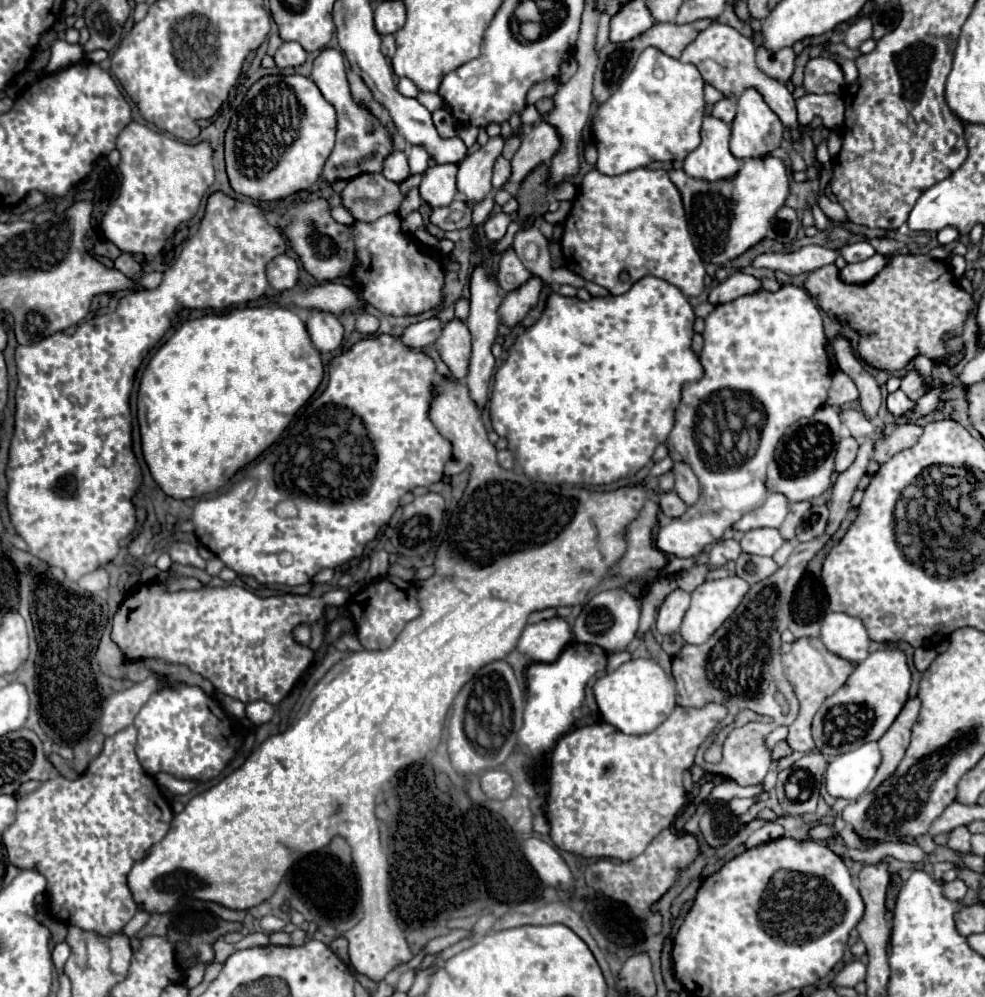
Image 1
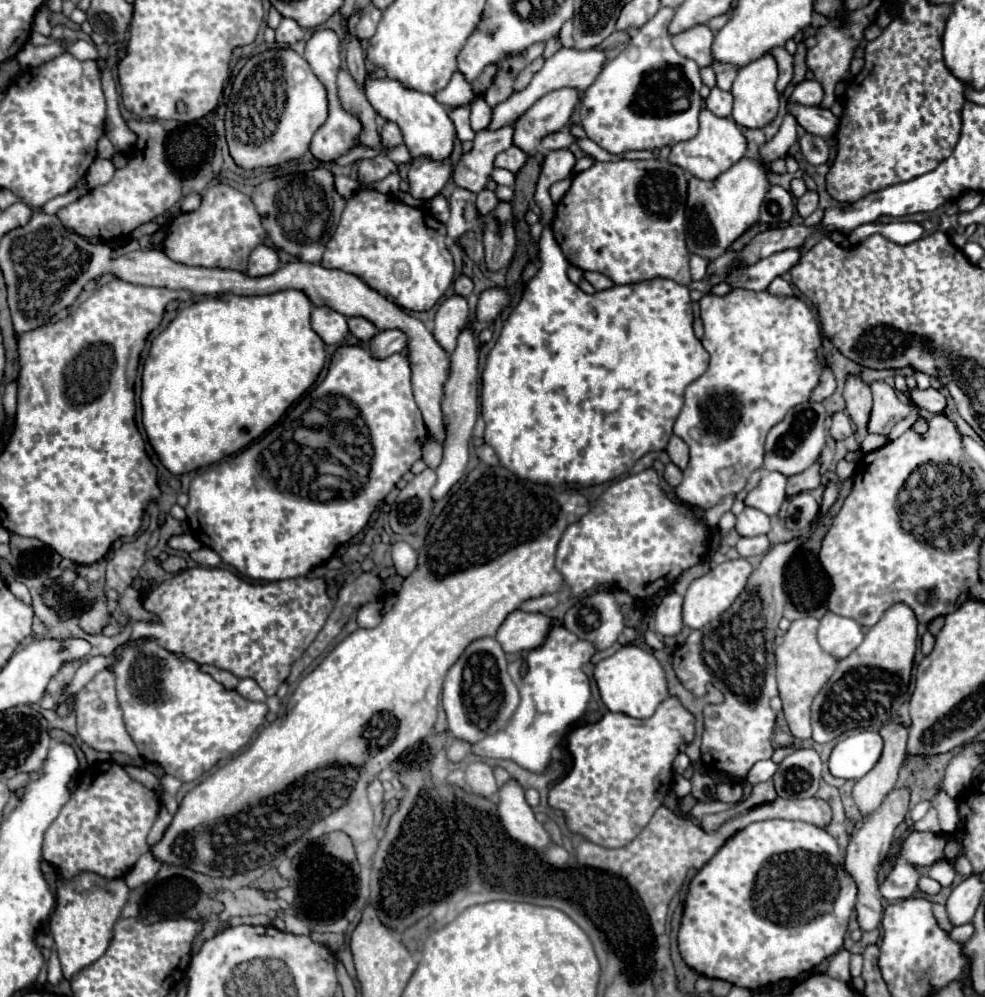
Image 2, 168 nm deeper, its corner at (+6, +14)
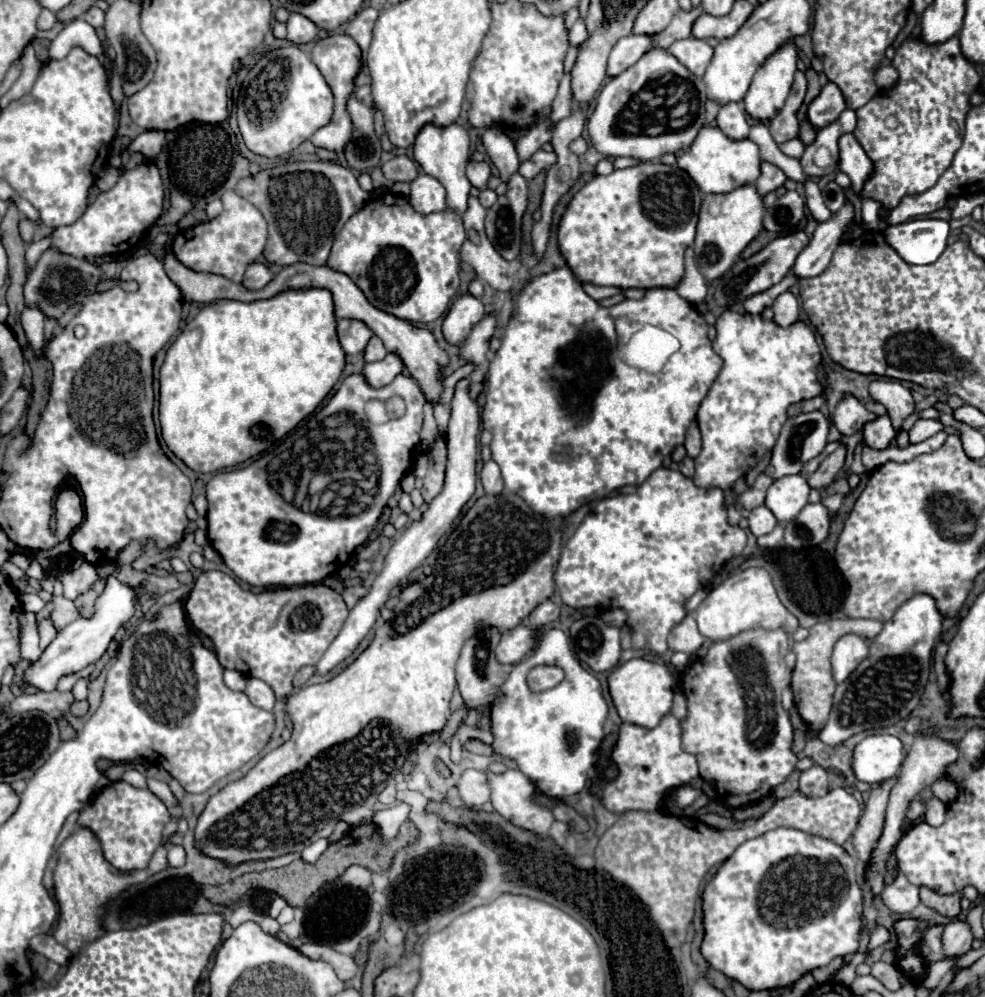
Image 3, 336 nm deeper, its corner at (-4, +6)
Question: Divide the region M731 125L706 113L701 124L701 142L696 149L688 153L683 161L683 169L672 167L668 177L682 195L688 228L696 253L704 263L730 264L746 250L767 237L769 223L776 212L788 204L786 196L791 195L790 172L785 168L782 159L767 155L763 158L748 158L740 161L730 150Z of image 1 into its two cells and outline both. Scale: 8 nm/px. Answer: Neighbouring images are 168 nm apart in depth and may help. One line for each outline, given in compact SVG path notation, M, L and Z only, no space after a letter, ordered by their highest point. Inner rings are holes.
M706 113L701 124L701 142L684 159L684 173L706 182L735 178L742 161L732 154L730 140L731 125Z
M771 155L745 159L735 178L719 182L690 178L683 169L674 167L668 171L668 177L682 195L690 235L704 263L728 265L767 237L770 221L789 202L786 196L791 195L790 176L783 160Z

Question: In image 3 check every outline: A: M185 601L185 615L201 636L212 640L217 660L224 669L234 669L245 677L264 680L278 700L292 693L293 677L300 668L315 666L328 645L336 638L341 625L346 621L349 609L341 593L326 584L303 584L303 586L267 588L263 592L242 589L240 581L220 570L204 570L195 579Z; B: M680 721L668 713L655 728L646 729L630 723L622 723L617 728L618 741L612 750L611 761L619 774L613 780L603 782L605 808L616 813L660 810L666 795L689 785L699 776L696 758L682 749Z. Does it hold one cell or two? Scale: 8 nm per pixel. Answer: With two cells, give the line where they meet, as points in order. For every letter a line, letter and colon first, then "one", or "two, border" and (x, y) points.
A: one
B: one

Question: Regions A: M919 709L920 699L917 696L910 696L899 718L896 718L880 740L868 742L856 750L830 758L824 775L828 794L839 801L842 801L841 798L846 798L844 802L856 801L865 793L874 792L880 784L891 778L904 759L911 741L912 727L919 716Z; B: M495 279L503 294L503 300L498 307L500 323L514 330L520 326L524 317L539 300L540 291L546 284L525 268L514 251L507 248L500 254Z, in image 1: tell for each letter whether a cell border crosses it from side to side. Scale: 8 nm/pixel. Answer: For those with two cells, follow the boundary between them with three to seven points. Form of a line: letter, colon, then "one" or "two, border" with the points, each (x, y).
A: two, border (877, 741), (880, 763), (865, 792)
B: two, border (531, 277), (518, 287), (503, 294)

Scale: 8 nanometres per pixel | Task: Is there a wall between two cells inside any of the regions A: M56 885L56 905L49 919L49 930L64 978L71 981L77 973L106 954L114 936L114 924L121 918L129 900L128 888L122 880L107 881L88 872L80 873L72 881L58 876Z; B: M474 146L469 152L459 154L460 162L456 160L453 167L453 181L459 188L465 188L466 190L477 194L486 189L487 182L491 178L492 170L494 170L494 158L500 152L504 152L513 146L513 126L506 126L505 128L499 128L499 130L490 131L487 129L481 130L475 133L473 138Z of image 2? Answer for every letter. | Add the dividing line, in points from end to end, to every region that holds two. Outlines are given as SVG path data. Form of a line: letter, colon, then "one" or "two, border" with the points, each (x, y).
A: one
B: one

